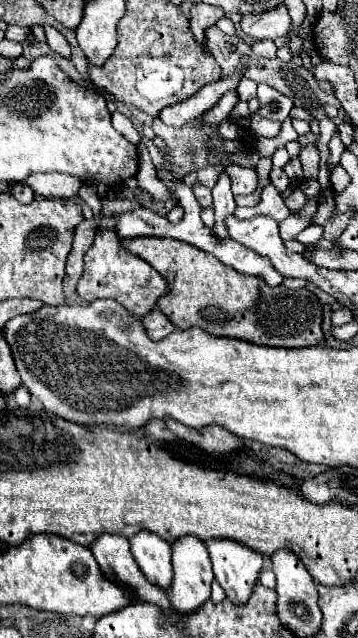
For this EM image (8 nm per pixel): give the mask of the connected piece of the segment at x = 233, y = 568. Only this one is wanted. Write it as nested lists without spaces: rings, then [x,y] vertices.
[[[226,538],[208,540],[208,552],[214,566],[214,578],[224,588],[226,598],[232,604],[246,604],[258,582],[264,556]]]

